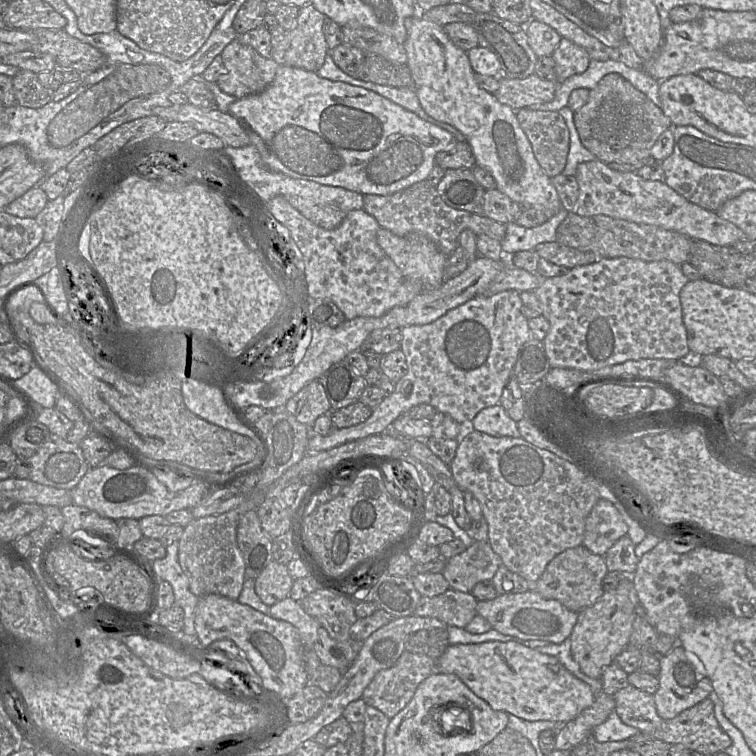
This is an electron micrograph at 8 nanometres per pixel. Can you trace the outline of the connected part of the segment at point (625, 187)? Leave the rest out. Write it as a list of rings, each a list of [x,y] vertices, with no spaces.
[[[599,159],[578,164],[575,178],[579,185],[579,196],[572,212],[580,216],[606,215],[650,224],[718,246],[731,246],[737,241],[748,240],[735,224],[721,218],[714,211],[690,202],[665,182],[645,180],[635,172],[613,170]]]

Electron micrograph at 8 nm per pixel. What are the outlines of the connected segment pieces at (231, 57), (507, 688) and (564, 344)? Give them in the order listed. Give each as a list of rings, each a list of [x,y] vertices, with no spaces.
[[[237,39],[230,42],[220,55],[224,73],[216,83],[222,91],[236,98],[263,91],[273,81],[279,66],[272,58],[264,58]]]
[[[512,641],[450,644],[434,663],[434,670],[455,674],[492,709],[527,721],[566,723],[595,701],[591,687],[569,672],[556,657]]]
[[[628,257],[599,258],[594,263],[571,268],[562,275],[542,279],[534,292],[542,305],[542,315],[550,324],[543,344],[551,368],[594,371],[628,360],[689,360],[691,351],[679,298],[688,281],[680,265],[671,261],[647,262]]]

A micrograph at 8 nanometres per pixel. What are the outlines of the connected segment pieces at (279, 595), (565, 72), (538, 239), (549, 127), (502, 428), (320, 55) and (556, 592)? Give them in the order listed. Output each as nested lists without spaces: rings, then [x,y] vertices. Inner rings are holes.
[[[272,560],[255,579],[255,592],[271,606],[289,596],[293,581],[287,566]]]
[[[561,38],[551,56],[555,61],[556,83],[561,83],[570,76],[582,74],[591,60],[585,49],[566,38]]]
[[[562,208],[546,222],[533,228],[525,228],[515,222],[506,224],[506,234],[501,241],[503,255],[508,257],[519,251],[535,250],[539,244],[556,241],[557,227],[568,214]]]
[[[516,110],[533,154],[550,178],[562,174],[569,152],[569,130],[558,111]]]
[[[499,404],[487,407],[478,412],[470,422],[469,429],[483,432],[493,437],[521,437],[517,422]]]
[[[313,4],[304,5],[293,28],[289,30],[289,46],[284,55],[284,65],[317,72],[329,53],[323,34],[325,15]]]
[[[580,545],[556,555],[539,579],[532,585],[542,597],[559,601],[567,609],[579,612],[592,606],[604,593],[603,579],[608,573],[603,556],[591,553]]]

